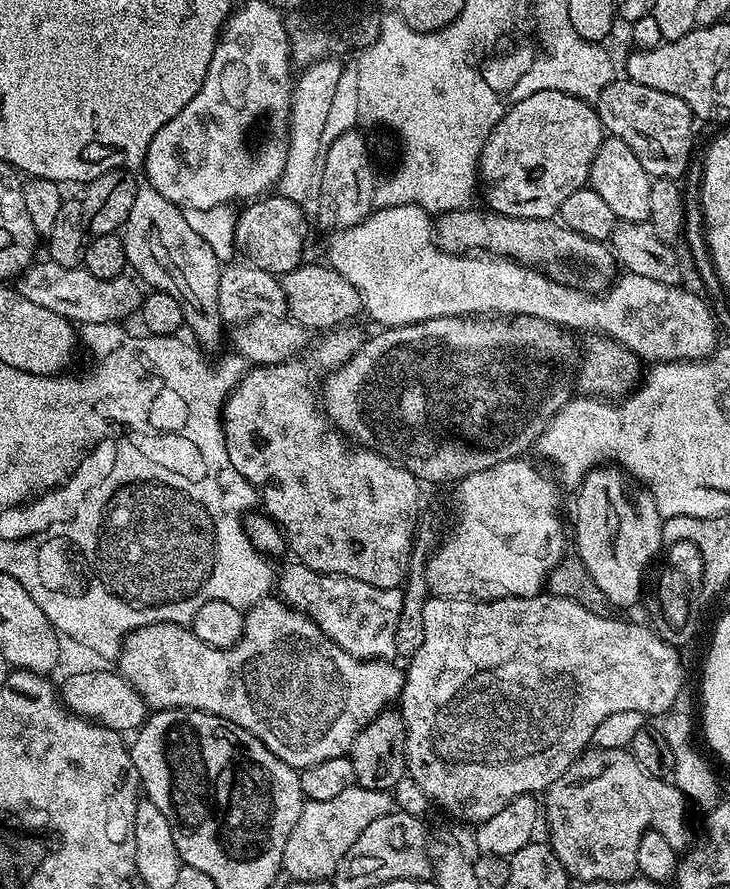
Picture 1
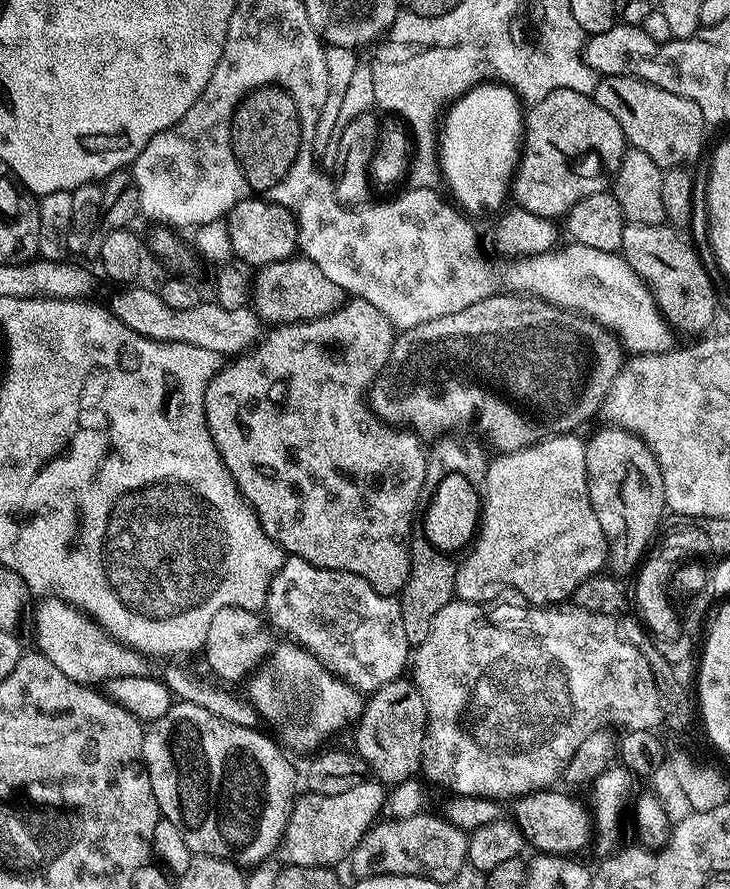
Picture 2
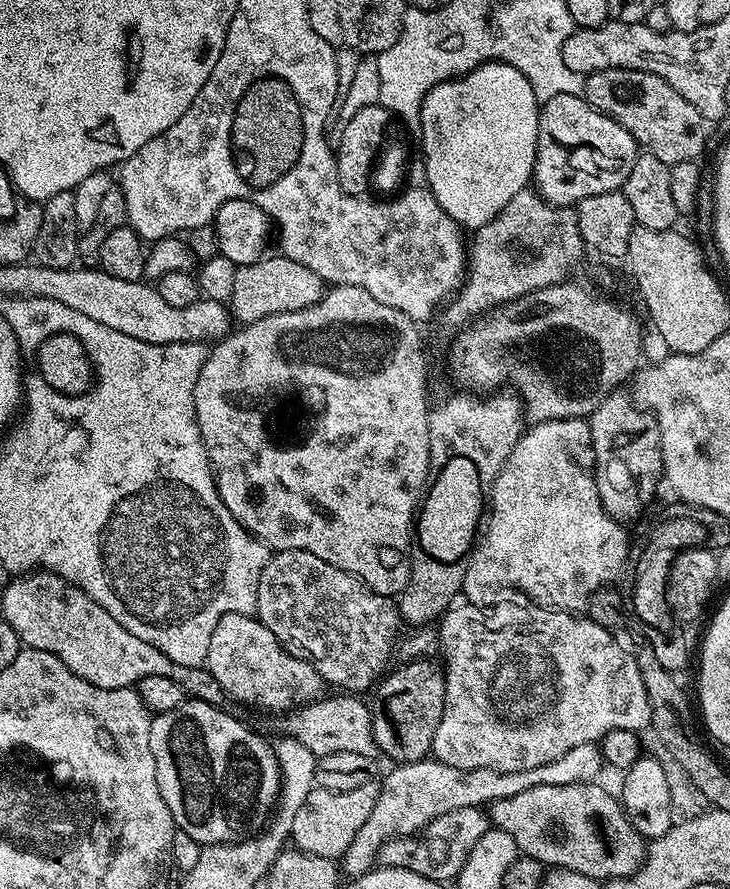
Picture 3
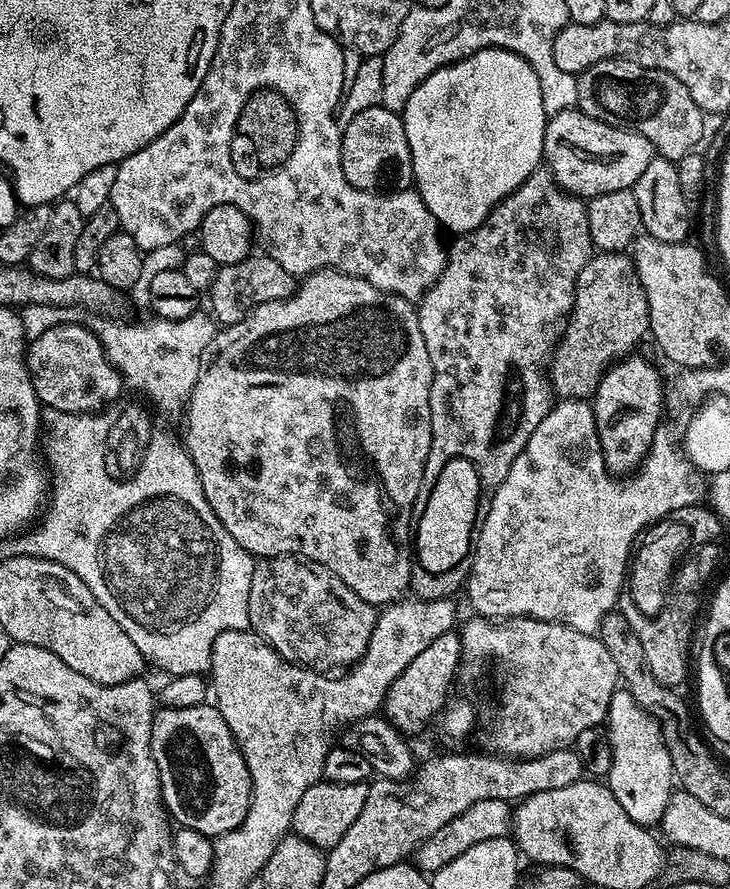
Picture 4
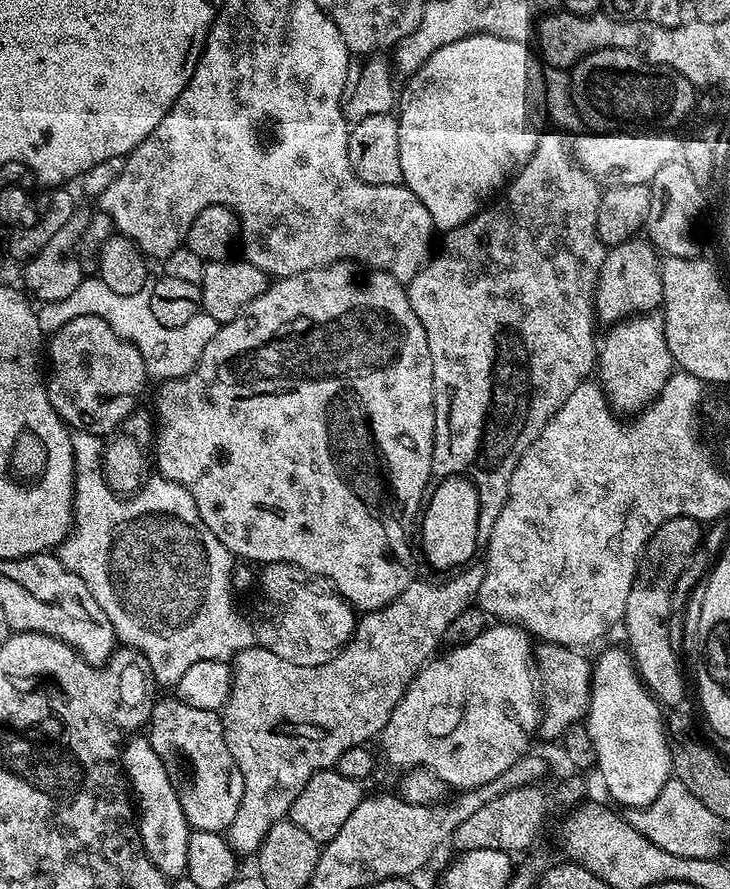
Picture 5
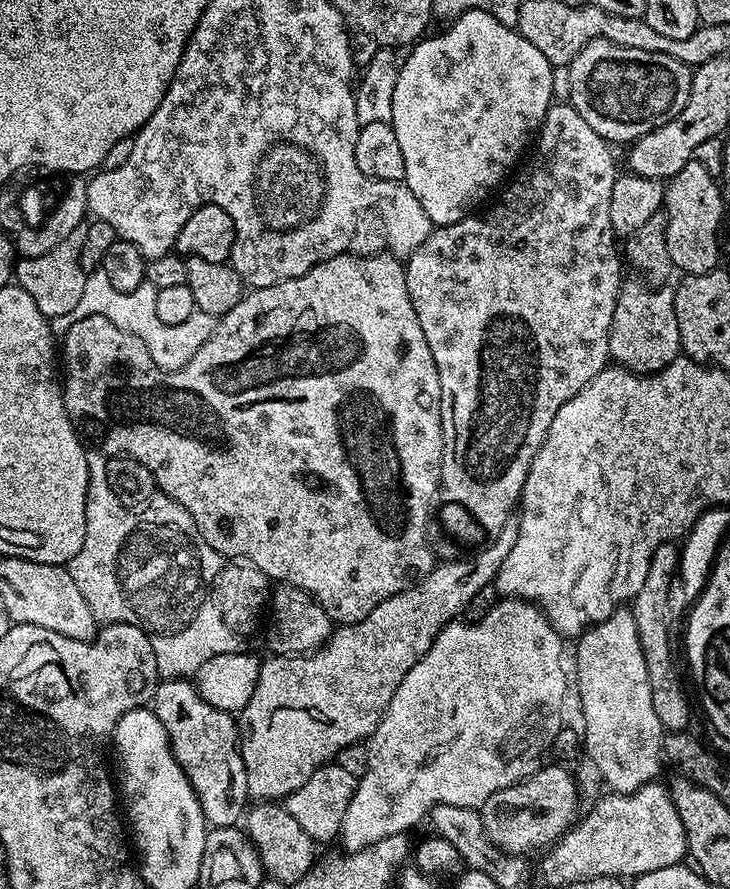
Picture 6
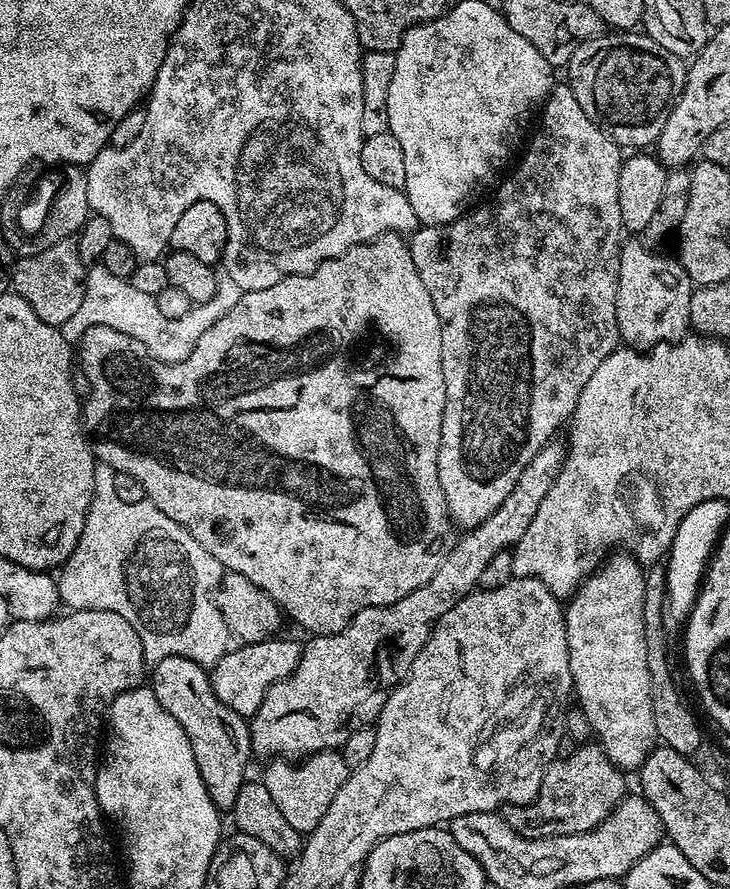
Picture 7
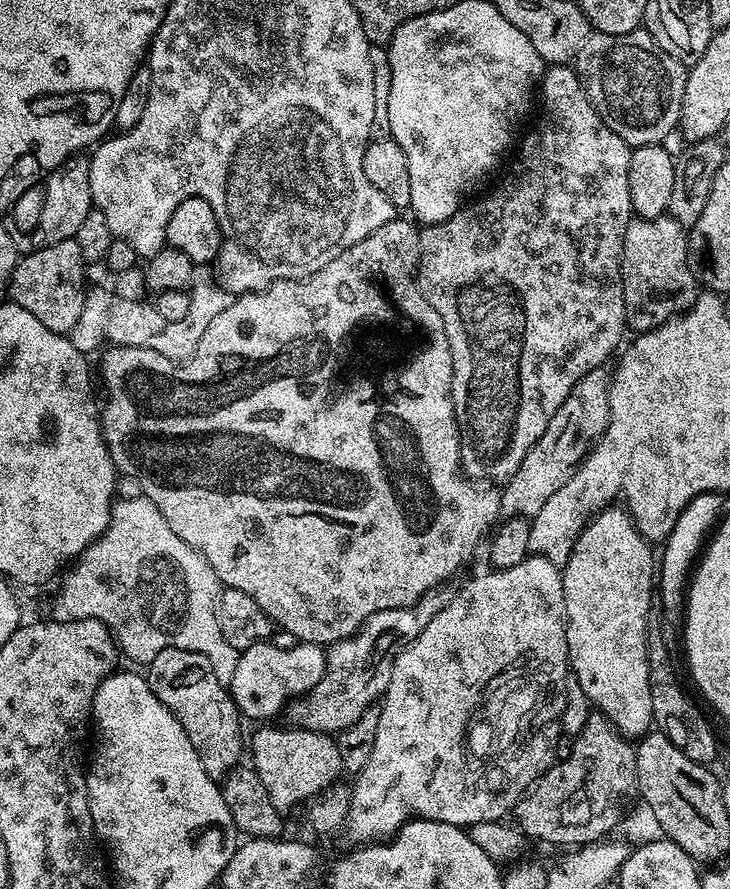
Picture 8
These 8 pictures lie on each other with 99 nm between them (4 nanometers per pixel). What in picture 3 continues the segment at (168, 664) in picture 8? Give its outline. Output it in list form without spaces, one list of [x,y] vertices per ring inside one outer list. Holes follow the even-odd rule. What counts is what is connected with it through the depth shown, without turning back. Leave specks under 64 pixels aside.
[[[188,698],[174,710],[153,715],[150,726],[150,750],[154,754],[156,763],[158,790],[162,790],[162,798],[166,798],[166,806],[170,806],[172,821],[176,824],[177,829],[190,834],[190,838],[194,838],[194,842],[198,842],[201,846],[205,844],[237,844],[240,840],[247,840],[249,836],[264,827],[268,817],[274,811],[274,805],[280,792],[280,764],[276,761],[273,745],[267,744],[262,737],[251,732],[238,717],[231,716],[230,713],[223,712],[224,710],[223,707]]]

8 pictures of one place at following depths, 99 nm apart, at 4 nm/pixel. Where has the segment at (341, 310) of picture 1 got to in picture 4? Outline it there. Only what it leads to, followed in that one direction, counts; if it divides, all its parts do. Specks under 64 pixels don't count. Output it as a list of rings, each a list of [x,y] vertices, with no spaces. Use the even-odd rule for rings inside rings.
[[[253,254],[247,256],[242,262],[217,267],[216,277],[210,289],[210,297],[212,296],[210,312],[217,325],[237,324],[253,308],[262,306],[266,302],[284,300],[292,295],[297,287],[297,277],[291,276],[285,267],[278,266],[274,258],[263,254]]]

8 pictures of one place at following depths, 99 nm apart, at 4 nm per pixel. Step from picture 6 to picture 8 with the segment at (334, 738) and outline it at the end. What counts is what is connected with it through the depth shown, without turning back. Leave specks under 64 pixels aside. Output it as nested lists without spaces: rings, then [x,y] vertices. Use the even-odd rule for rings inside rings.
[[[607,367],[595,368],[586,374],[574,386],[574,390],[558,406],[558,414],[550,418],[550,426],[534,442],[534,446],[522,458],[522,466],[503,485],[500,492],[500,511],[505,517],[523,516],[531,518],[546,506],[548,499],[557,490],[562,490],[566,482],[579,468],[585,456],[592,451],[593,444],[604,433],[608,423],[608,389],[610,387],[610,372]],[[437,586],[422,594],[411,608],[391,608],[370,614],[353,636],[331,645],[324,658],[324,677],[307,693],[307,727],[314,732],[338,734],[358,720],[383,697],[390,686],[396,655],[403,652],[430,626],[430,622],[448,605],[450,592]]]

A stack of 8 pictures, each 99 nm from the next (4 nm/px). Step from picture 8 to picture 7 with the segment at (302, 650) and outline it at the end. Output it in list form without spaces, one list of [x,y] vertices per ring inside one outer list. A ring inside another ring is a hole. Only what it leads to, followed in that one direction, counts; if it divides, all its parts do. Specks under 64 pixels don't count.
[[[271,638],[257,644],[241,643],[225,652],[217,664],[211,665],[214,694],[218,694],[218,698],[226,702],[226,706],[230,706],[230,710],[234,710],[239,716],[253,716],[258,706],[262,706],[262,698],[266,698],[266,690],[270,690],[274,682],[289,676],[300,661],[301,645],[296,645],[292,640],[278,639],[280,638]]]

